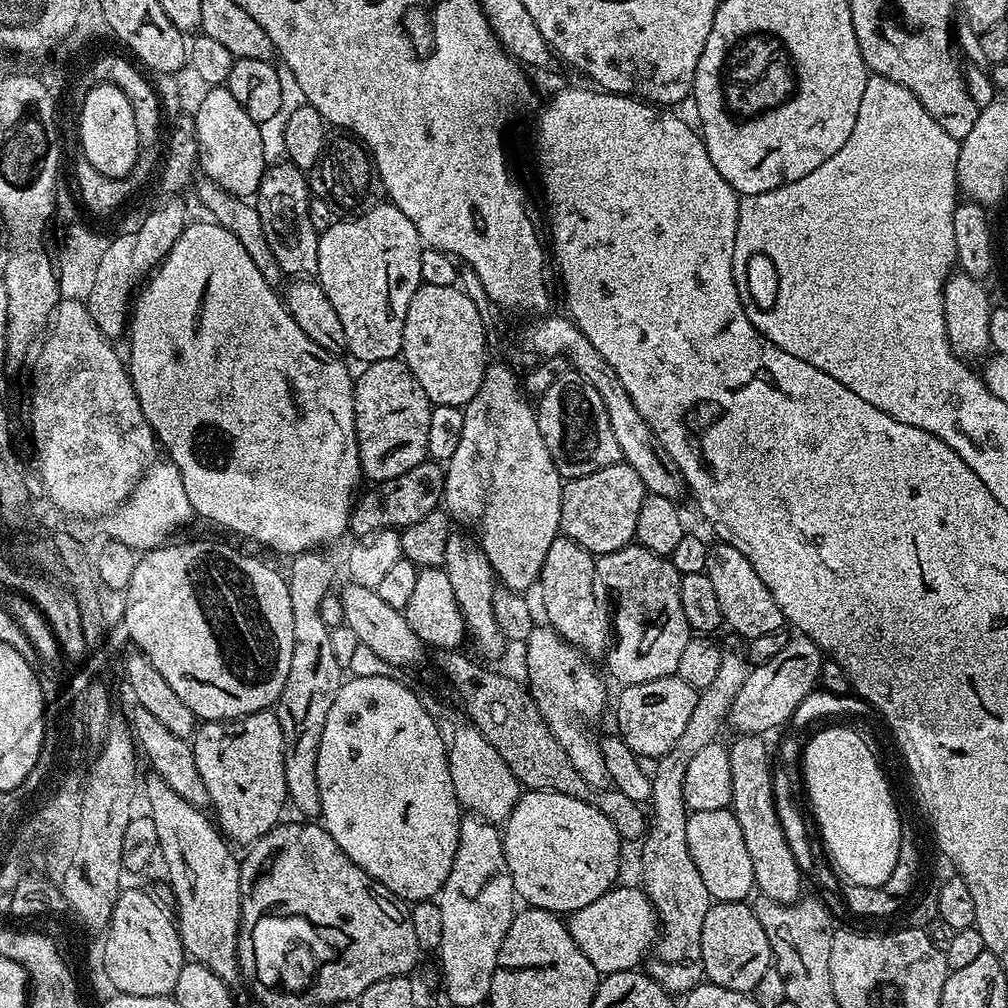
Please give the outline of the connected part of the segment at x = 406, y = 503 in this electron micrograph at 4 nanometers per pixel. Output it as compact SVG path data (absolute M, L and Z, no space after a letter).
M432 460L420 463L415 468L400 474L398 478L383 480L372 486L372 490L363 494L353 505L349 516L349 531L358 538L366 538L372 532L384 528L405 529L426 518L441 503L444 490L443 467Z

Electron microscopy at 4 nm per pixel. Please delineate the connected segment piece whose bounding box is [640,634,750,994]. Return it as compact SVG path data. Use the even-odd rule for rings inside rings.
M728 634L722 640L720 653L722 662L718 666L718 675L710 686L699 689L686 730L682 730L682 738L678 738L676 745L655 761L656 769L650 772L652 812L650 808L650 827L642 840L644 849L640 852L640 868L644 871L642 887L656 911L658 935L646 960L646 971L673 994L687 994L705 979L702 921L714 903L702 883L702 874L698 874L698 866L694 866L694 858L690 858L690 846L686 842L686 822L690 815L684 800L686 766L690 766L690 758L694 758L702 746L710 746L717 739L716 731L725 725L732 700L738 696L738 690L742 690L742 682L746 682L750 671L750 661L741 637Z

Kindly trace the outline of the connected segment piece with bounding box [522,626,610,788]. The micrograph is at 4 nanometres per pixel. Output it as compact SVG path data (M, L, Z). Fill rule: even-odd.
M551 626L533 627L528 638L523 641L524 664L528 667L526 687L532 701L538 706L546 726L558 738L558 746L566 750L570 766L582 774L586 782L595 788L609 787L610 781L605 759L600 745L601 737L592 733L592 723L604 712L604 699L608 692L604 689L605 677L596 673L591 659L566 642Z

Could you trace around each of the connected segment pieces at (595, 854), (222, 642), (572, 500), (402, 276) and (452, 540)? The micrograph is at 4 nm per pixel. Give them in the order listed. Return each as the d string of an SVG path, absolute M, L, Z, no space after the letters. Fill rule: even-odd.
M525 791L513 806L507 820L503 821L502 839L512 884L516 888L517 897L525 905L544 908L557 914L571 914L602 898L602 894L606 894L617 883L622 847L620 835L618 830L614 830L614 822L610 822L606 814L602 814L585 800L570 798L557 792Z
M184 540L181 544L165 542L159 548L152 548L137 559L134 574L130 578L124 600L124 628L133 640L135 647L150 658L150 662L166 682L170 682L174 694L190 706L190 710L201 721L237 720L239 716L249 716L255 712L271 709L277 703L286 686L287 675L290 672L290 662L294 653L294 621L290 604L288 581L281 577L268 564L263 564L256 556L247 556L228 544L215 544L212 540Z
M623 462L569 480L560 494L560 531L591 552L593 557L629 547L636 538L638 510L642 510L645 495L642 478Z
M381 202L376 208L351 218L337 219L320 233L315 279L319 280L322 290L326 290L326 298L330 298L330 306L334 306L342 322L342 330L346 330L347 351L364 360L365 365L395 360L401 355L406 310L410 310L410 298L414 298L422 283L421 247L422 241L418 230L414 230L414 222L410 222L410 218L406 218L406 214L402 214L402 210L395 208L391 202Z
M452 530L448 533L442 567L448 573L450 586L454 586L456 600L464 615L467 635L476 643L477 650L481 652L479 655L485 661L496 660L503 654L504 644L506 645L506 637L503 630L499 628L494 614L494 596L498 589L498 577L493 572L492 563L488 561L488 556L475 535L464 530L459 531Z

